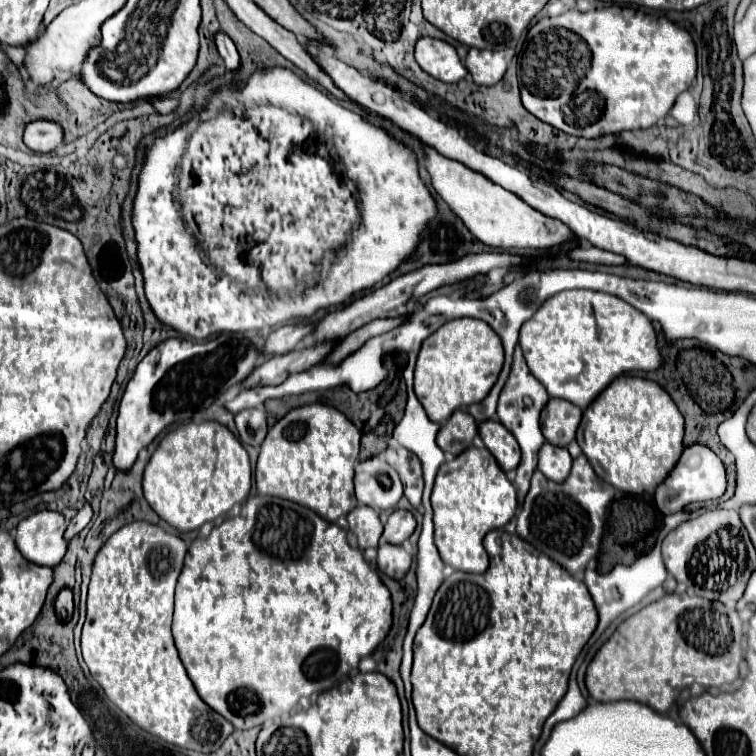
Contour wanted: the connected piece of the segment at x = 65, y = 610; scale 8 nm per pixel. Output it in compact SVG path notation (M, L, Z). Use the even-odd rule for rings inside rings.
M64 587L58 597L56 597L56 613L62 621L70 621L72 617L72 609L74 609L74 603L72 603L72 589Z

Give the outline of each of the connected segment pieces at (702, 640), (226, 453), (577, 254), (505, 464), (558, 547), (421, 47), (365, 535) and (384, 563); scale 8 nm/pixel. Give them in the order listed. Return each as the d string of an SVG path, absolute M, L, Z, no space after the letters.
M668 593L622 621L612 637L598 649L586 669L586 687L596 701L632 699L664 713L680 693L680 687L700 683L720 687L738 677L742 623L736 609L710 603L702 597Z
M186 423L170 431L152 453L144 469L144 497L148 505L172 527L194 531L206 521L224 517L250 491L250 461L234 433L216 423Z
M580 245L570 253L576 261L588 261L588 263L602 263L602 265L622 265L626 259L622 255L592 247L592 245Z
M488 419L478 425L478 433L486 445L486 449L496 457L498 465L504 471L514 469L520 463L520 447L514 439L514 435L494 419Z
M584 455L574 459L566 481L556 483L534 471L532 485L518 515L518 535L562 565L568 573L584 571L586 563L598 553L606 513L614 500L616 489L594 473Z
M420 37L416 41L416 61L428 75L444 83L458 83L468 73L456 49L450 43L432 37Z
M358 505L348 513L348 525L350 531L358 539L358 547L378 547L378 539L382 535L382 523L378 519L378 513L370 507Z
M380 543L378 547L378 569L386 573L392 579L402 579L408 569L410 569L412 557L402 545L390 545L390 543Z

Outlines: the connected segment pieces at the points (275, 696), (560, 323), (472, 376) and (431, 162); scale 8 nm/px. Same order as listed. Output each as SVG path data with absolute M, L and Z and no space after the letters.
M250 497L236 517L224 519L220 525L212 529L208 537L198 537L188 547L184 569L178 577L176 585L176 605L174 605L174 623L172 635L176 641L176 649L180 659L192 679L200 699L218 711L224 719L228 719L236 729L250 729L262 725L266 719L284 715L292 711L302 697L310 697L316 691L332 689L340 683L344 675L354 671L362 657L370 655L386 637L392 623L392 599L386 585L380 581L378 573L364 561L360 549L352 549L346 541L346 531L336 523L330 523L316 515L312 509L302 507L294 501L286 501L280 497Z
M588 289L560 291L558 295L550 297L536 311L536 315L522 325L520 347L530 373L546 387L548 395L566 399L580 409L586 409L586 405L618 375L626 371L654 371L662 361L656 347L654 327L646 315L630 307L626 301L618 301L608 293Z
M472 317L448 321L422 343L414 369L414 393L430 421L440 423L458 407L468 407L482 401L496 383L502 363L502 341L494 335L490 325Z
M424 145L426 171L432 177L432 187L446 201L452 213L468 227L468 231L488 247L496 249L552 249L564 243L580 243L576 235L558 219L546 217L512 191L498 187L486 175L440 155L434 147Z

